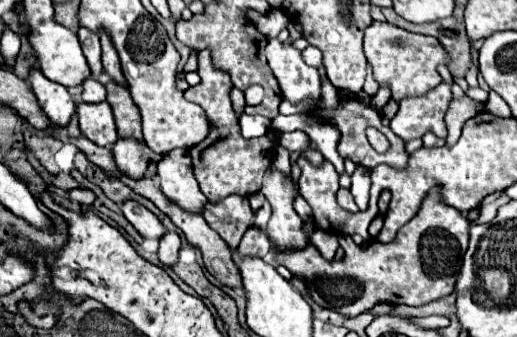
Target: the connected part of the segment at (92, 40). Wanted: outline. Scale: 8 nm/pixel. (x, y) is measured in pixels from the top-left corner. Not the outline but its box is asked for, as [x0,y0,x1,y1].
[78,27,104,79]

